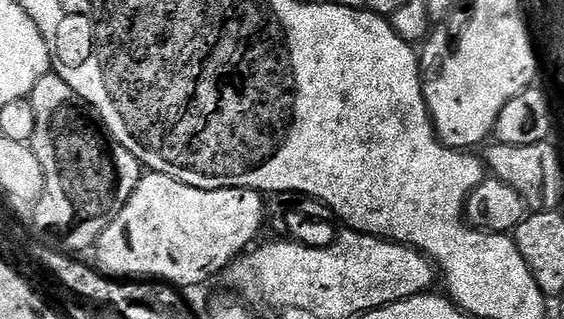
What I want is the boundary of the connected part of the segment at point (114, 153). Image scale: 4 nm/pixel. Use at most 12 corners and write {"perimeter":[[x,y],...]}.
{"perimeter":[[80,95],[30,144],[46,195],[72,213],[62,239],[110,224],[142,176],[139,159]]}

